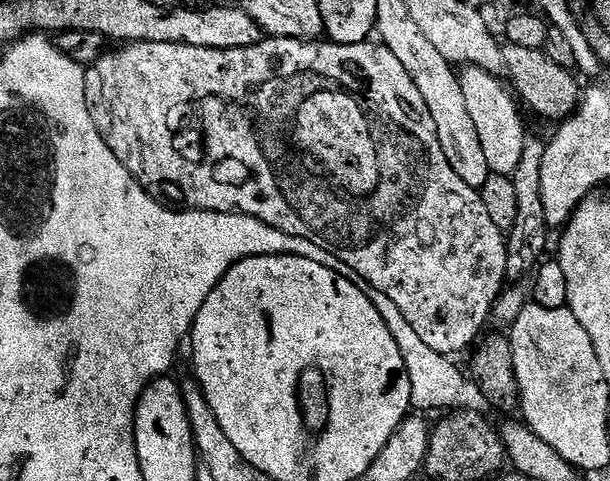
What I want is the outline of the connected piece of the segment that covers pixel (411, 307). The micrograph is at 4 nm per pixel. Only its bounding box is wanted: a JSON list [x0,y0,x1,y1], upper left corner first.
[95,36,507,358]

